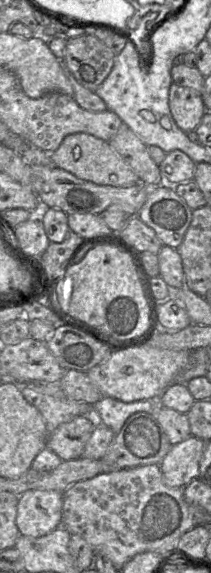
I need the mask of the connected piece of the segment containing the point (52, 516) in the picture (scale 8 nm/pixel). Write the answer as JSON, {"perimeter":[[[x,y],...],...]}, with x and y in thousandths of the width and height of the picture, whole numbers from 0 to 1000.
{"perimeter":[[[137,855],[90,866],[76,916],[95,934],[194,937],[294,916],[294,859]]]}

